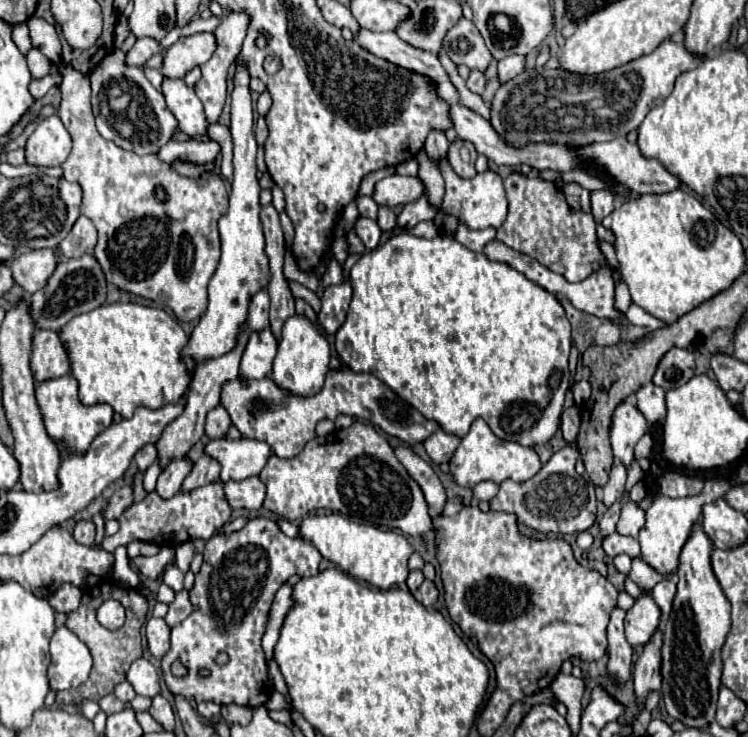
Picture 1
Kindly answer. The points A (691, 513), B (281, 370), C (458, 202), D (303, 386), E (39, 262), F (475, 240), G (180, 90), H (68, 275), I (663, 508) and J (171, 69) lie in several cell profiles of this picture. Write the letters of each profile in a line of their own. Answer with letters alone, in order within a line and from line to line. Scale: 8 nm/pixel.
A I
B D
C
E
F
G
H
J

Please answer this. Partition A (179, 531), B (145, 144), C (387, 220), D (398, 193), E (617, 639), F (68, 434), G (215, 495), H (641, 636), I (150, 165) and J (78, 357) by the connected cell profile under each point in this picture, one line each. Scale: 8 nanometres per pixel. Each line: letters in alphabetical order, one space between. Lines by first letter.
A G
B
C
D
E
F
H
I
J

